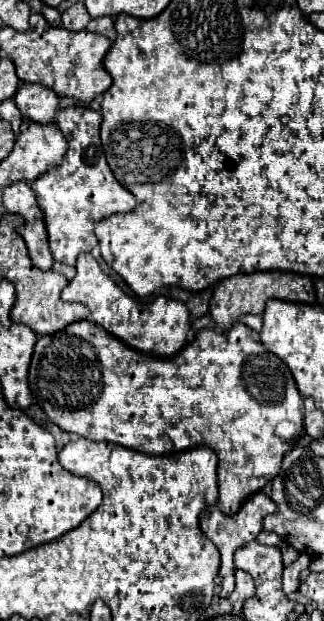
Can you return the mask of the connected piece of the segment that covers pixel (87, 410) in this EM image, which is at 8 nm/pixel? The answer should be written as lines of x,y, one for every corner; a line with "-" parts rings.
80,320
78,324
70,324
68,328
52,334
52,336
40,336
38,342
36,342
36,348
34,348
34,356
32,356
32,364
30,364
30,374
28,374
28,380
30,380
30,390
32,394
38,398
42,410
46,412
46,416
56,424
60,426
62,430
66,432
72,432
72,434
78,434
82,438
88,438
88,440
104,440
104,442
114,442
114,444
120,444
120,446
126,446
126,448
132,448
136,452
144,452
144,454
172,454
172,452
184,452
184,450
190,450
194,446
208,446
216,452
218,458
217,475
218,484
220,484
220,498
217,500
217,506
224,512
224,514
230,514
234,516
240,506
244,504
244,498
248,498
250,494
256,494
260,490
264,490
264,486
268,482
272,482
278,472
280,472
280,464
282,464
282,456
286,456
292,446
296,446
302,430
304,430
304,422
302,422
302,412
304,412
304,404
302,404
302,396
294,384
294,378
288,370
288,366
278,358
274,356
272,352
268,352
262,342
260,342
260,336
258,332
254,332
252,328
248,328
246,324
238,322
232,326
230,332
214,332
214,330
200,330
196,334
196,338
192,342
188,342
182,352
178,352
176,356
172,358
156,358
156,356
148,356
148,354
140,354
140,352
134,352
132,348
124,346
118,338
110,336
104,328
98,328
94,322
88,322
88,320

